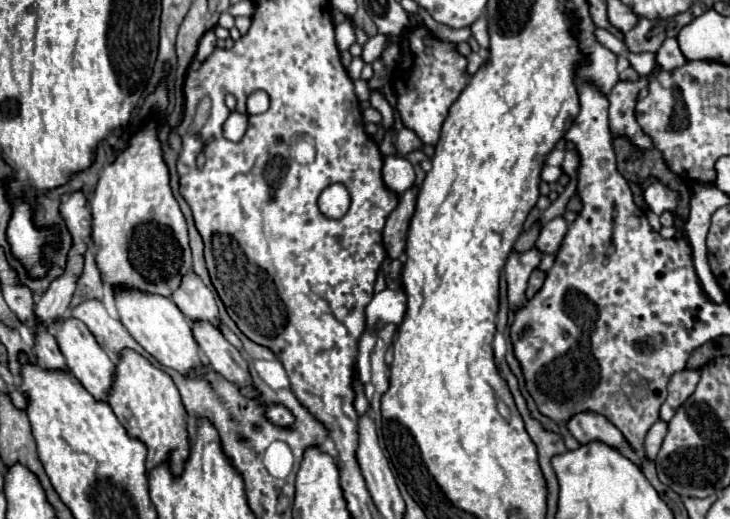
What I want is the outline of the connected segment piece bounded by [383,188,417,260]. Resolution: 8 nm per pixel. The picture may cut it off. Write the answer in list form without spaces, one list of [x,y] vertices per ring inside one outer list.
[[[409,188],[407,192],[401,194],[399,206],[387,218],[387,224],[383,230],[383,246],[391,260],[401,258],[401,254],[405,250],[407,228],[409,228],[413,212],[415,212],[415,200],[417,200],[417,188]]]

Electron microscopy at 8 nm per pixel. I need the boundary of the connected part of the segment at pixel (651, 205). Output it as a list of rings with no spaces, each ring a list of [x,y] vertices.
[[[659,182],[649,184],[645,188],[645,192],[643,192],[643,198],[645,198],[647,210],[651,210],[651,212],[655,212],[659,216],[665,210],[675,210],[675,204],[677,204],[675,192],[671,192],[669,188],[663,188],[663,184],[659,184]]]

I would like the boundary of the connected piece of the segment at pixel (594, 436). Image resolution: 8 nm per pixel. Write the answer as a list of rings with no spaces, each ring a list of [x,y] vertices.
[[[587,412],[587,416],[575,416],[575,420],[567,422],[567,428],[571,430],[573,438],[579,440],[579,444],[589,444],[589,442],[603,442],[615,450],[619,450],[625,458],[629,458],[635,466],[639,466],[643,470],[643,454],[635,452],[625,436],[613,426],[607,424],[607,420],[603,420],[603,416],[591,416],[591,412]]]

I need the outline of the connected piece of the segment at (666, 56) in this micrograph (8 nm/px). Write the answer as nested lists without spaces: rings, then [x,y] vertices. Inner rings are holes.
[[[667,38],[661,44],[661,48],[657,50],[657,54],[655,54],[655,66],[659,70],[675,70],[675,68],[683,66],[685,62],[687,62],[687,58],[681,52],[681,48],[679,48],[675,38]]]

